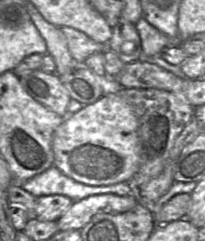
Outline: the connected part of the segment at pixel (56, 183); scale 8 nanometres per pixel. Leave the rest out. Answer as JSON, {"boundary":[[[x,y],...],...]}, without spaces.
{"boundary":[[[54,165],[44,172],[22,182],[21,188],[35,197],[60,194],[69,197],[73,201],[97,194],[136,197],[135,190],[127,182],[102,186],[86,185],[65,175]]]}

